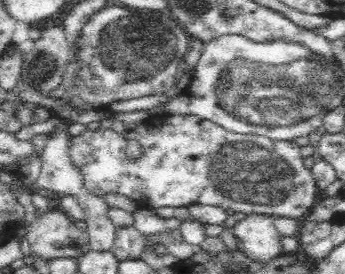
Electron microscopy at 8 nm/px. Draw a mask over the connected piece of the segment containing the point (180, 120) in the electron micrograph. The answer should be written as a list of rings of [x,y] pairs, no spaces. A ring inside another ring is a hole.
[[[170,115],[167,125],[146,128],[140,124],[127,135],[120,135],[112,128],[87,129],[70,139],[69,158],[83,175],[83,184],[89,193],[101,198],[107,194],[123,195],[138,207],[147,209],[209,205],[219,207],[229,215],[242,212],[296,220],[306,217],[320,199],[311,171],[305,168],[302,147],[291,142],[269,141],[263,136],[232,133],[196,115]],[[128,141],[137,141],[143,150],[136,161],[127,159]]]

